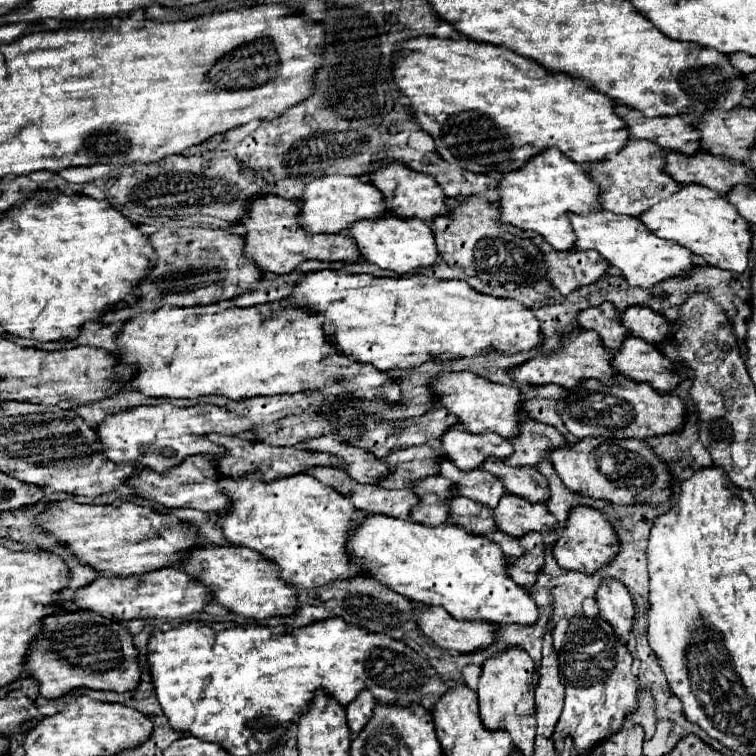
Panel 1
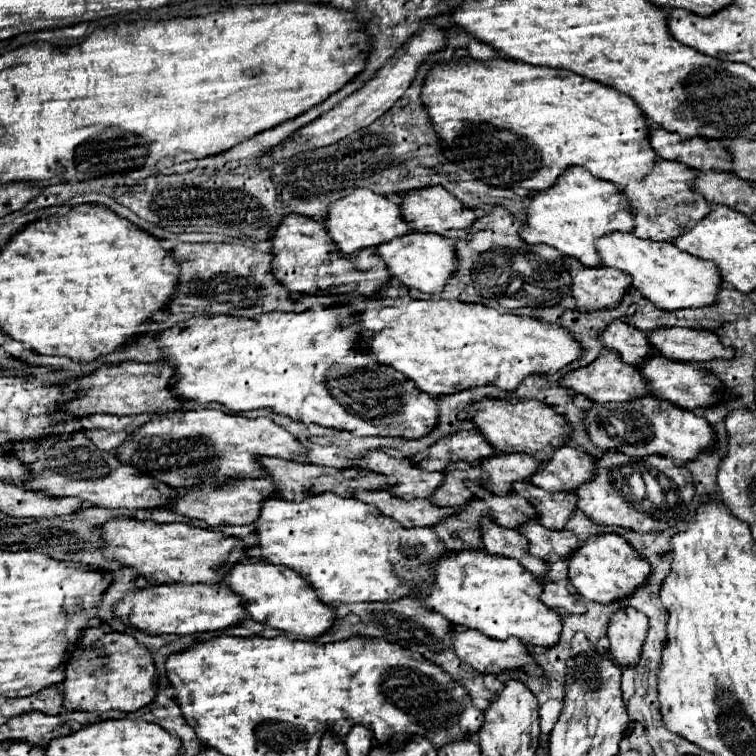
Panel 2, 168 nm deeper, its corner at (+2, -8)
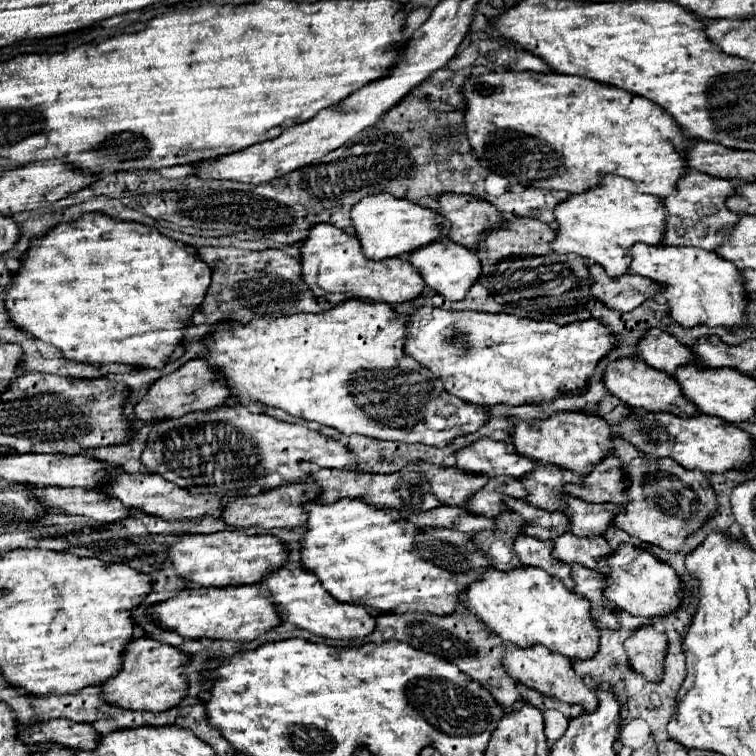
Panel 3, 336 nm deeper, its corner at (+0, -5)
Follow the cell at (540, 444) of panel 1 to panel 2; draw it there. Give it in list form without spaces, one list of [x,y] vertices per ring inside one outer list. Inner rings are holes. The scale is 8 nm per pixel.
[[[567,445],[557,449],[549,463],[541,463],[541,469],[529,481],[537,487],[545,487],[547,491],[575,491],[577,487],[581,487],[581,483],[593,479],[593,471],[595,471],[595,459],[589,453]]]

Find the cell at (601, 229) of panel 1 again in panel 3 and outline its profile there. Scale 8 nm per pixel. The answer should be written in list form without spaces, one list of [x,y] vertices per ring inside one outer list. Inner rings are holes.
[[[631,246],[629,272],[651,278],[661,286],[661,294],[667,300],[669,314],[681,326],[739,326],[743,324],[743,308],[747,294],[739,270],[729,260],[691,246]]]

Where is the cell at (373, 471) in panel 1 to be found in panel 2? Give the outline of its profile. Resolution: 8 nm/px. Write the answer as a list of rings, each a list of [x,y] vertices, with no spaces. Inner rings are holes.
[[[371,451],[363,461],[363,469],[371,469],[381,475],[395,475],[399,483],[389,493],[399,499],[427,499],[443,483],[443,473],[425,471],[403,457],[389,457],[383,451]]]

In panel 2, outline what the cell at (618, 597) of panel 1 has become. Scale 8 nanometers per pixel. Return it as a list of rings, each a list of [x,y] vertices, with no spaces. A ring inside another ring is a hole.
[[[627,607],[619,609],[611,621],[607,637],[611,641],[611,655],[621,667],[635,667],[641,657],[641,643],[645,643],[645,631],[649,623],[645,615]]]

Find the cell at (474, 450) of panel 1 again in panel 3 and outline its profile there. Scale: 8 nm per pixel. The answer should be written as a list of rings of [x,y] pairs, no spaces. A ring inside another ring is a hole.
[[[533,462],[533,470],[527,472],[527,476],[519,478],[519,482],[527,490],[527,504],[553,512],[559,510],[559,496],[563,494],[563,484],[581,484],[581,476],[555,464]]]

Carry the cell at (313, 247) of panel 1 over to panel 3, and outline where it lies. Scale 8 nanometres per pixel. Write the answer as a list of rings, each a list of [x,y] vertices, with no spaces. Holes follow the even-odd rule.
[[[315,224],[307,230],[307,238],[301,242],[301,278],[309,284],[315,298],[325,298],[333,294],[333,304],[339,304],[347,298],[375,300],[397,304],[405,300],[413,300],[425,288],[419,272],[409,264],[405,256],[385,258],[385,260],[369,260],[363,256],[359,248],[359,240],[339,230],[331,224]]]

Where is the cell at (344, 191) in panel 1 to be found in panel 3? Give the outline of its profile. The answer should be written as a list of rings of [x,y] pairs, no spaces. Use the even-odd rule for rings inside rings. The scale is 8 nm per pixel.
[[[387,192],[381,194],[369,194],[363,200],[359,200],[351,208],[351,222],[355,228],[355,234],[361,242],[361,250],[371,260],[383,260],[399,254],[409,254],[415,248],[421,248],[423,244],[429,244],[431,240],[443,238],[439,224],[443,218],[429,208],[421,208],[409,200],[395,198]]]

